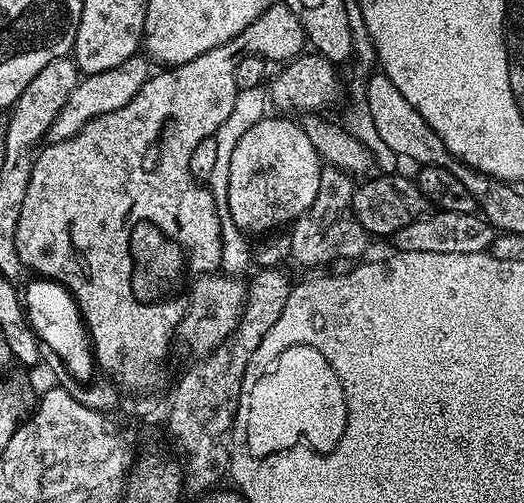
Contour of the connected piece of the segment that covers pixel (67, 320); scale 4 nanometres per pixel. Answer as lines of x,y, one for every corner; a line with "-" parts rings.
45,277
34,278
22,290
23,308
30,328
36,333
39,343
61,358
70,375
77,381
88,381
96,374
96,356
85,321
74,296
62,284

